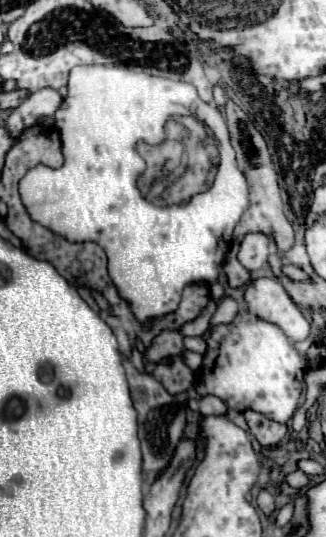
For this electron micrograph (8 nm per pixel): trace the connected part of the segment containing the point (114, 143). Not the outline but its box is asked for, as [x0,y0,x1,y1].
[20,66,248,324]

